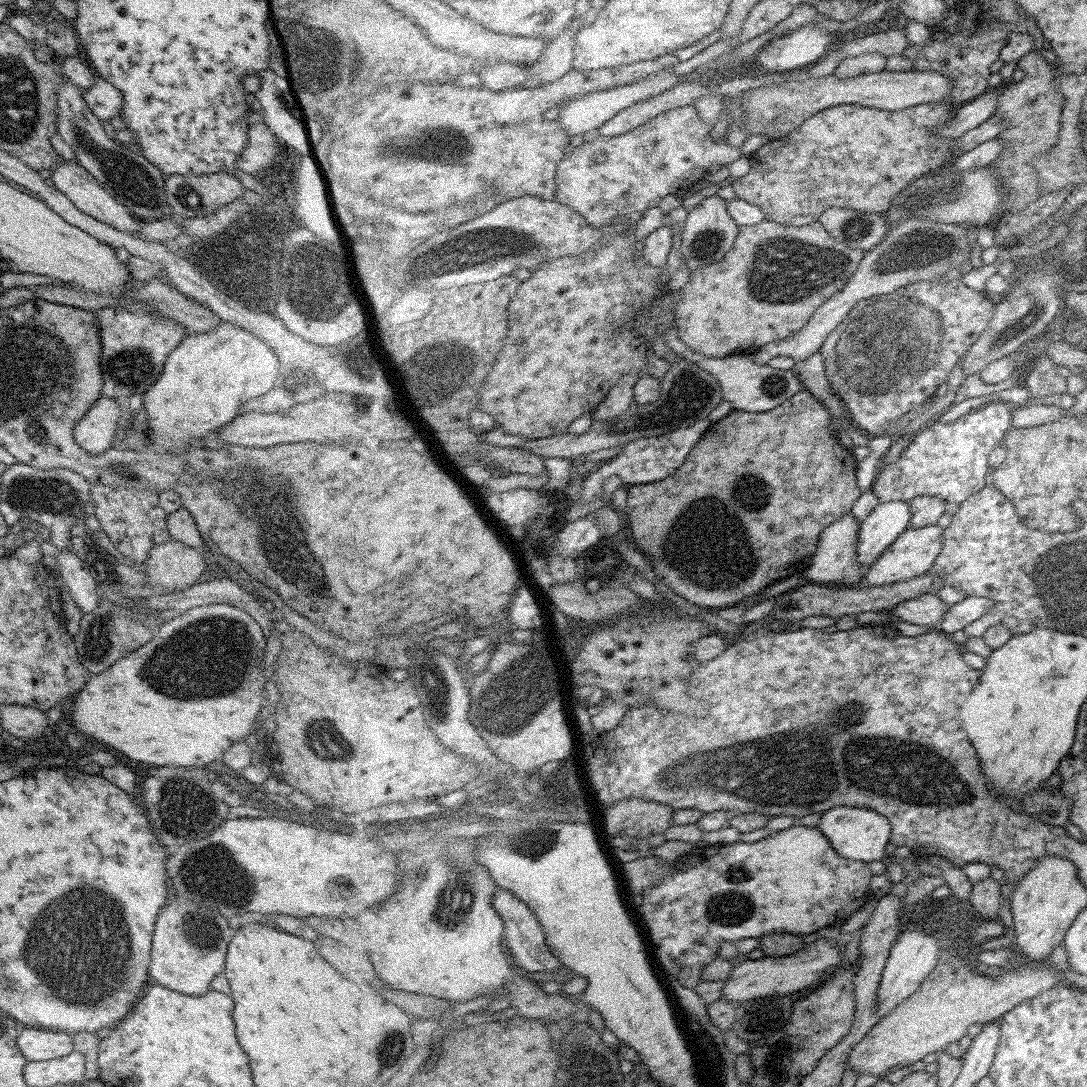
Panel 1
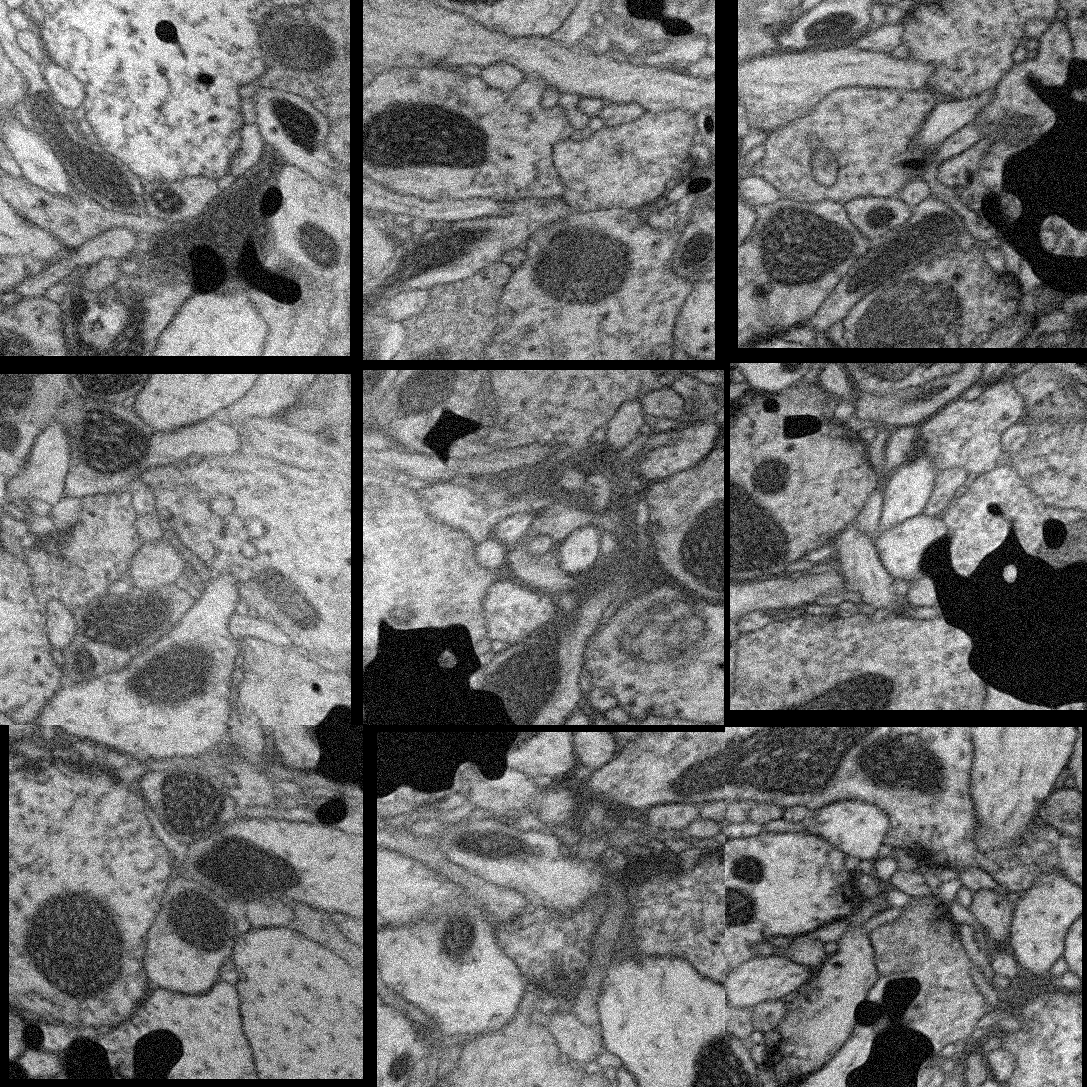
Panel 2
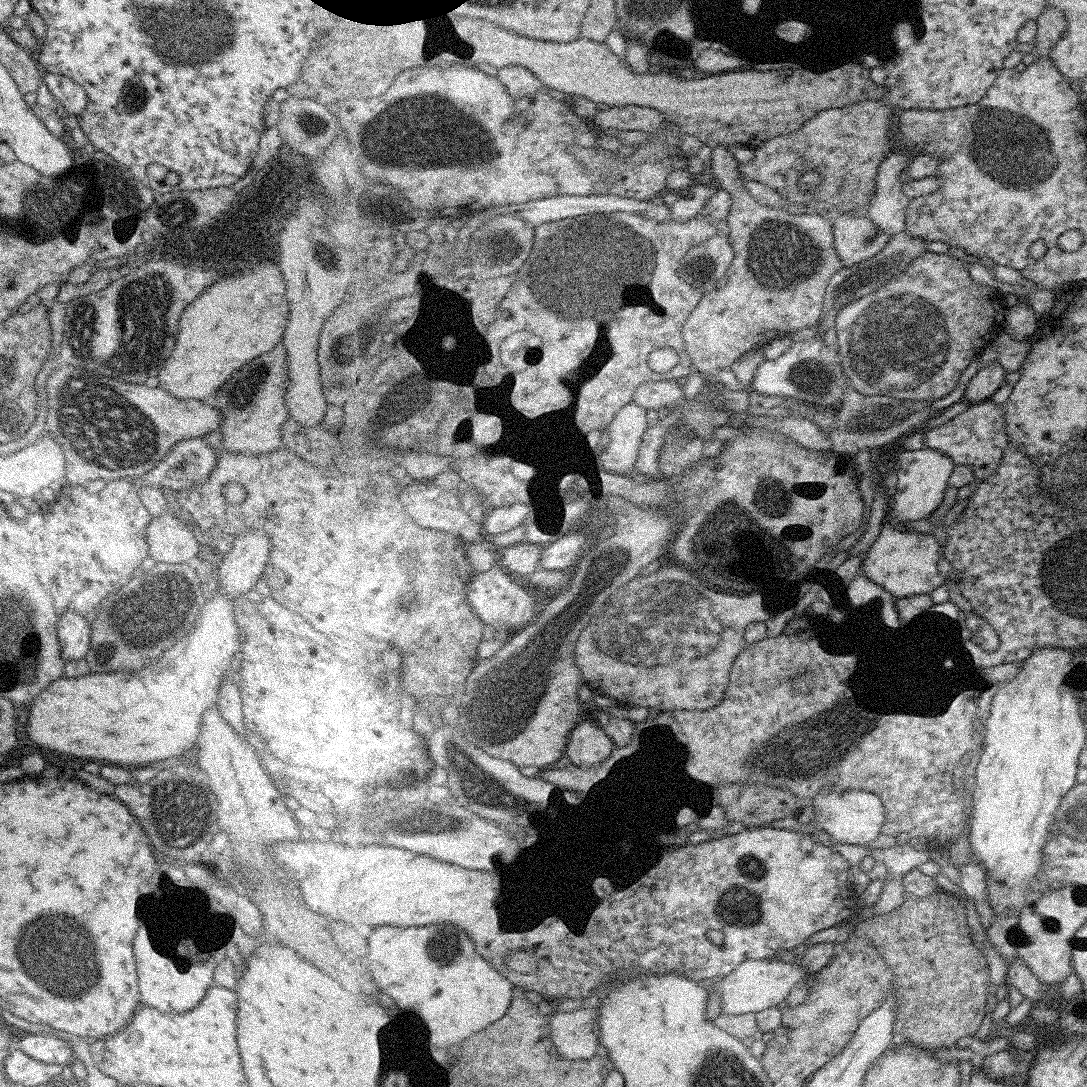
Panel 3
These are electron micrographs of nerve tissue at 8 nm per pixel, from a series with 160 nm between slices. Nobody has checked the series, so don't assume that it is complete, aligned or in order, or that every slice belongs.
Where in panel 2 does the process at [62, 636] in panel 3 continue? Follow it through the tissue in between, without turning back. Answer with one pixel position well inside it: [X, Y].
[61, 624]

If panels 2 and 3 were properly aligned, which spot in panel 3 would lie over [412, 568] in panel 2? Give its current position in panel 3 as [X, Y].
[413, 561]

